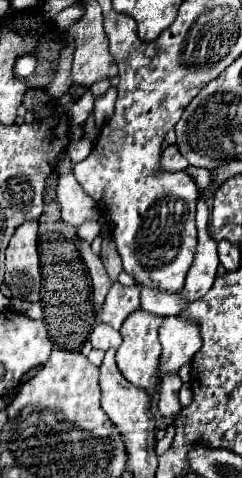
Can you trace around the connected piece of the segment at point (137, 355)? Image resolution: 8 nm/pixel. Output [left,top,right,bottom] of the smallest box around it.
[117,309,163,391]

